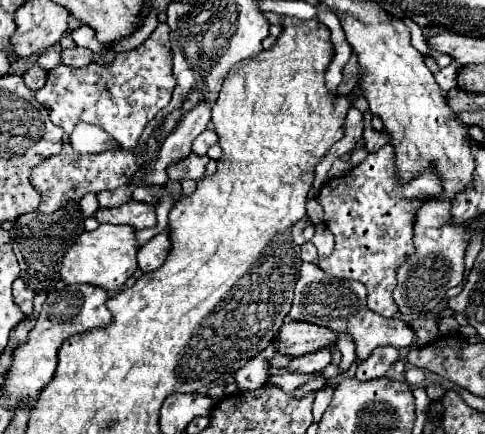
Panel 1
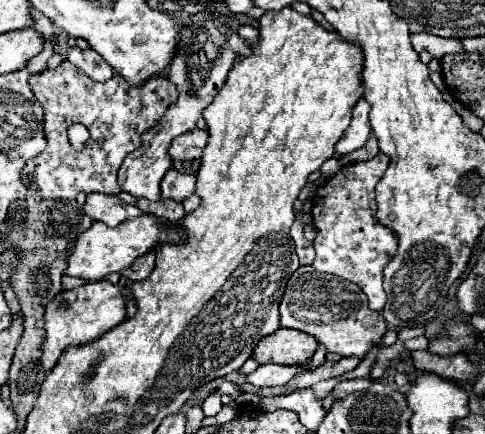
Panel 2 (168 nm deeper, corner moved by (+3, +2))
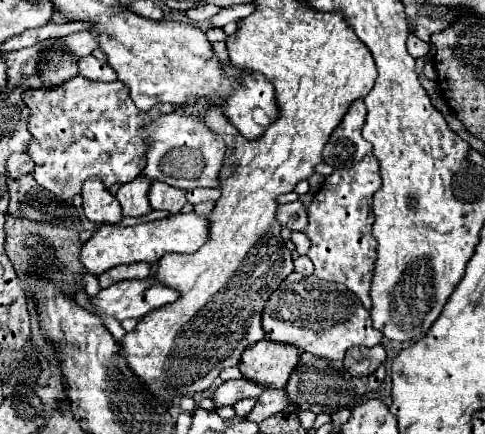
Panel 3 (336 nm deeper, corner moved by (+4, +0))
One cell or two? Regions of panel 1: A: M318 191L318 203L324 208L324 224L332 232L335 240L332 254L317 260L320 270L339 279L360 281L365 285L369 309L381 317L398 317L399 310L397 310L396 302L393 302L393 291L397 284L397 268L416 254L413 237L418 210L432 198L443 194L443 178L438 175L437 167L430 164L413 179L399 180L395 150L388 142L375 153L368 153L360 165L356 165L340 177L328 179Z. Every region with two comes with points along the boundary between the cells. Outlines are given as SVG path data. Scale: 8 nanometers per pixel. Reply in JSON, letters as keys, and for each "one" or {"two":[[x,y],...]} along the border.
{"A":"one"}

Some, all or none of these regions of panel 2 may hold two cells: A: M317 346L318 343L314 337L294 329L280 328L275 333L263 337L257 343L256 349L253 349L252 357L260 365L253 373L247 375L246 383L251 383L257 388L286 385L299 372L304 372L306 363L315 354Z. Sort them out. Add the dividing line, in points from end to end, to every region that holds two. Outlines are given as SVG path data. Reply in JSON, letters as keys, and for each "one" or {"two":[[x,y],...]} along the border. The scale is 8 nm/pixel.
{"A":{"two":[[260,364],[296,364],[305,367]]}}

